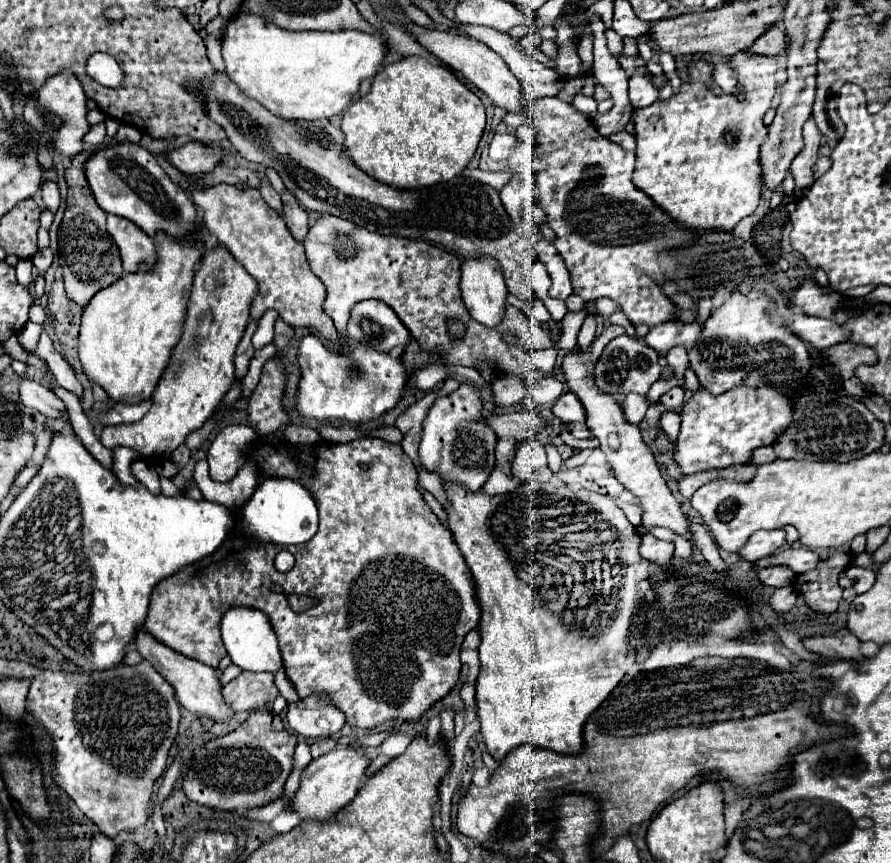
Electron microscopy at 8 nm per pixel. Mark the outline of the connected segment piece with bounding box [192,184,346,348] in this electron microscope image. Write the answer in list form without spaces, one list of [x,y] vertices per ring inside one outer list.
[[[232,184],[194,188],[192,200],[200,208],[202,222],[208,232],[216,236],[218,242],[224,244],[228,252],[246,268],[246,272],[258,280],[258,296],[250,308],[254,320],[272,308],[286,324],[294,324],[294,328],[314,328],[332,346],[346,346],[346,340],[336,332],[332,318],[322,308],[326,286],[312,274],[304,246],[292,238],[284,218],[262,200],[256,188]]]

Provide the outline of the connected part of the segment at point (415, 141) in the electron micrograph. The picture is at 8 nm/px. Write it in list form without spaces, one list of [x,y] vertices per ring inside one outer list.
[[[404,56],[398,62],[386,64],[382,68],[382,72],[378,72],[378,78],[374,78],[370,94],[366,94],[360,100],[356,100],[354,104],[350,104],[346,108],[346,112],[344,112],[344,116],[342,116],[342,132],[346,136],[344,138],[344,146],[346,146],[346,154],[350,156],[350,160],[360,170],[364,170],[366,174],[370,174],[372,178],[378,178],[380,182],[386,182],[386,184],[390,184],[394,188],[424,188],[424,186],[446,182],[446,180],[458,176],[466,168],[466,164],[470,162],[470,158],[474,156],[476,146],[478,146],[480,136],[482,136],[482,130],[484,130],[484,124],[486,124],[486,118],[484,118],[484,104],[482,104],[482,100],[466,84],[462,84],[450,70],[446,70],[444,66],[434,66],[434,64],[430,64],[422,56]]]

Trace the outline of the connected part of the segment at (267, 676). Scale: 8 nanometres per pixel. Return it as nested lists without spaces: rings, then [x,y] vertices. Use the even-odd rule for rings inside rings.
[[[240,672],[238,678],[222,688],[224,698],[236,712],[264,708],[272,714],[272,702],[278,696],[272,672]]]

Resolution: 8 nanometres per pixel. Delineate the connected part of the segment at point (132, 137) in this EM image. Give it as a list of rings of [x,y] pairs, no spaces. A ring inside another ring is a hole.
[[[120,124],[116,136],[112,138],[112,142],[132,142],[132,144],[138,144],[142,138],[142,132],[134,126],[126,126],[126,124]]]

